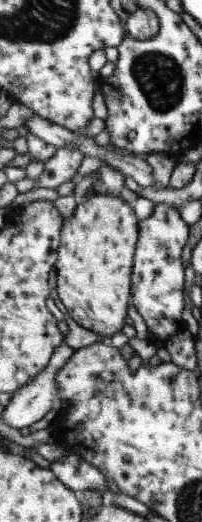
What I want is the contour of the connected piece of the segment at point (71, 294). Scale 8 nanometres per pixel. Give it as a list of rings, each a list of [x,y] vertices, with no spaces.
[[[95,194],[84,197],[79,201],[74,212],[75,215],[64,218],[62,228],[62,245],[58,252],[58,262],[55,266],[58,275],[58,288],[56,292],[62,304],[69,311],[71,318],[80,326],[101,334],[106,341],[125,326],[127,312],[130,312],[131,285],[133,270],[133,256],[137,253],[137,240],[140,237],[140,220],[128,204],[113,195]]]

